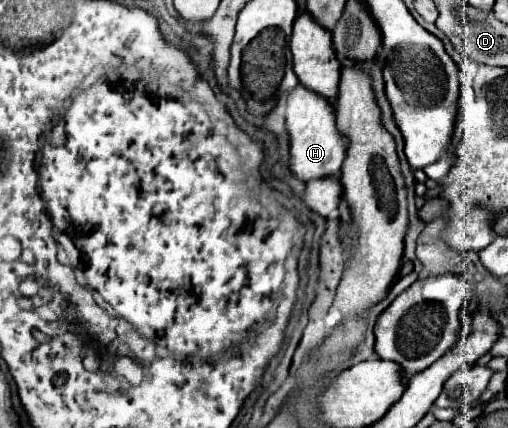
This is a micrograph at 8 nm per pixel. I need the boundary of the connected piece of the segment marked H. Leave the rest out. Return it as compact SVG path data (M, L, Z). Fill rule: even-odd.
M296 84L288 92L286 126L290 132L290 168L300 180L308 182L314 178L330 176L342 168L348 140L340 136L340 130L336 128L336 106L330 100L324 100L324 96L304 88L302 84Z

